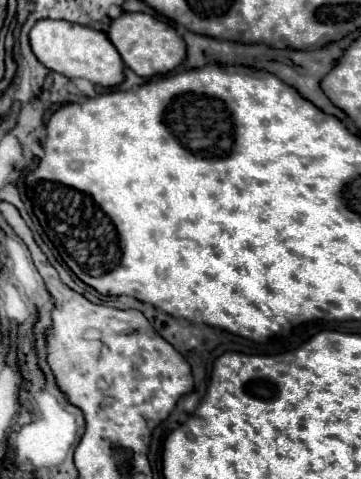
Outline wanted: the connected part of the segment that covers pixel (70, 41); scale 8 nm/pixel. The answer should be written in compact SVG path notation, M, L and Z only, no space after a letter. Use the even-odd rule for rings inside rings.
M39 20L31 28L31 48L37 60L47 66L53 72L59 72L67 78L85 78L95 86L119 86L125 80L125 64L121 56L117 54L117 48L113 42L109 42L107 34L81 26L81 24L71 24L65 20Z

